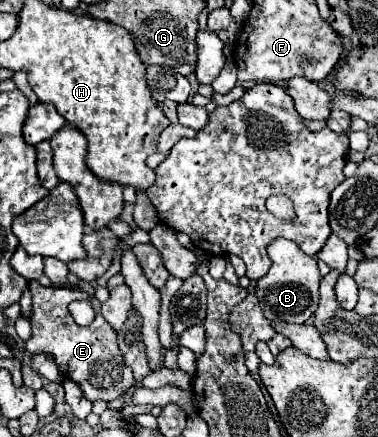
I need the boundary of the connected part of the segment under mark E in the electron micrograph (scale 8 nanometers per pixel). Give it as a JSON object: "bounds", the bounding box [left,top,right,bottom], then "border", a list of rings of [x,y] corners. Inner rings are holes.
{"bounds":[26,280,134,402],"border":[[[32,280],[28,284],[32,292],[32,338],[26,340],[28,352],[44,352],[50,354],[62,372],[64,380],[72,380],[80,386],[82,394],[94,402],[104,400],[110,402],[120,396],[120,392],[134,386],[132,370],[124,364],[122,352],[116,342],[116,330],[104,320],[100,312],[100,302],[96,298],[90,298],[96,318],[90,326],[78,326],[68,310],[68,304],[74,300],[88,300],[88,294],[84,294],[78,288],[54,288],[54,286],[42,286],[38,280]]]}

